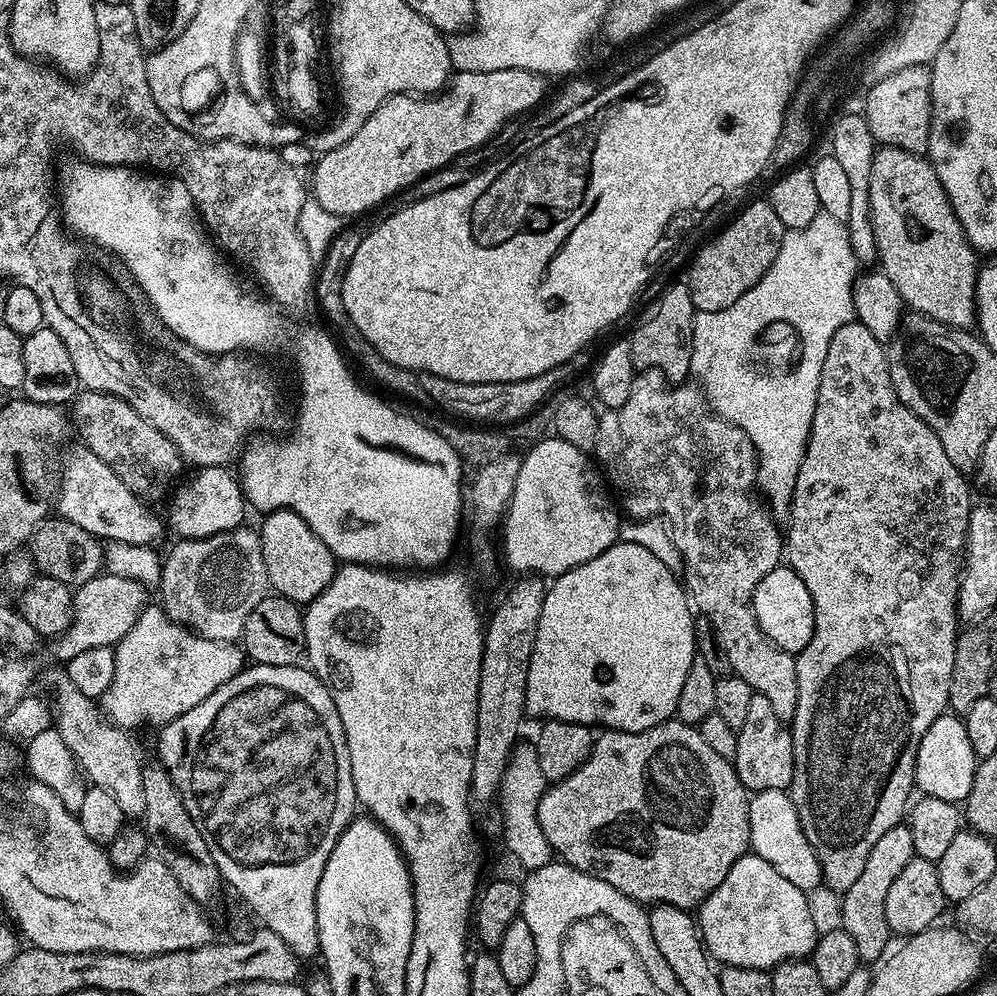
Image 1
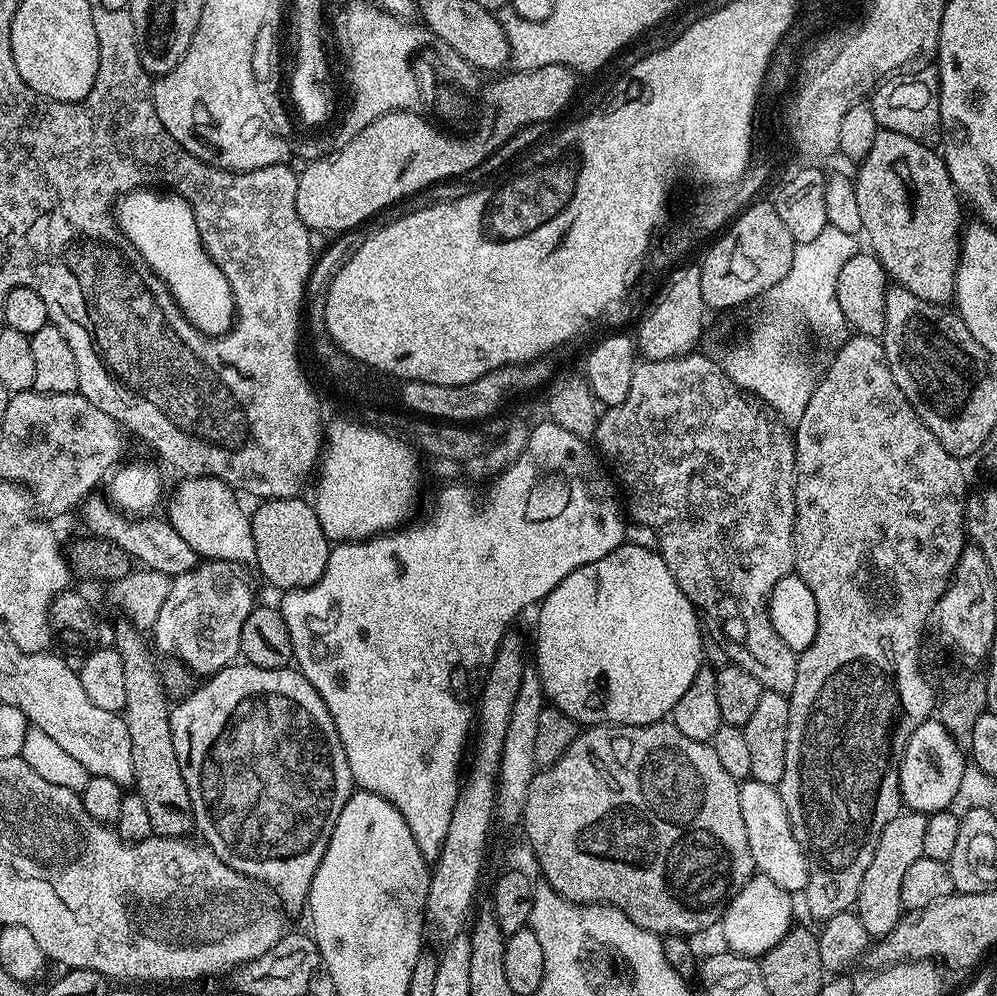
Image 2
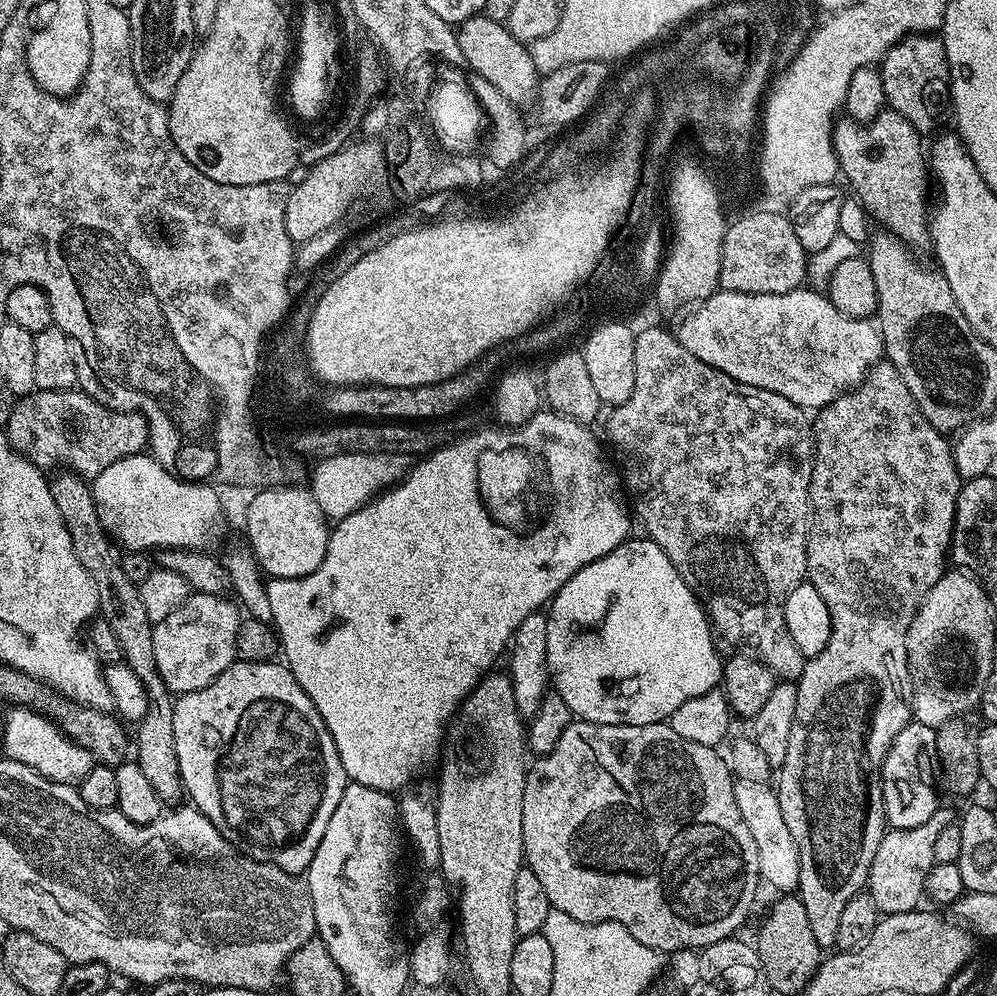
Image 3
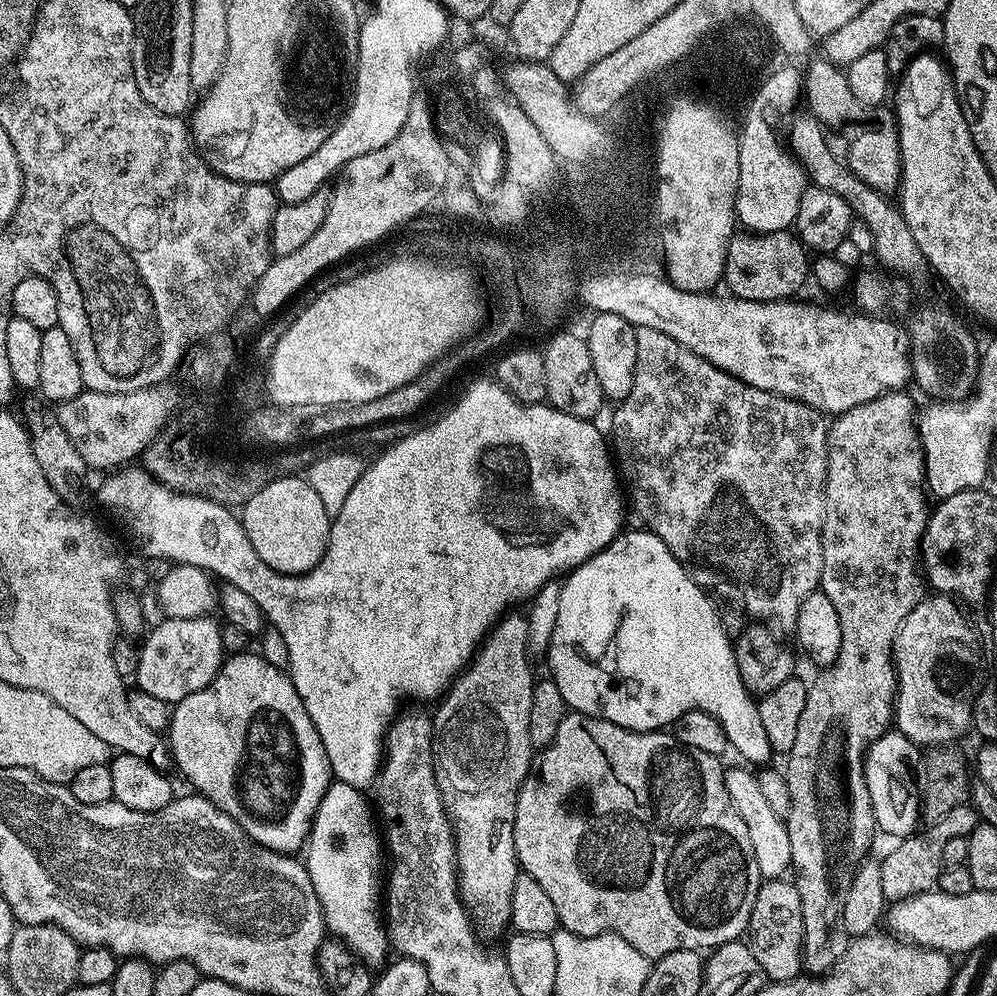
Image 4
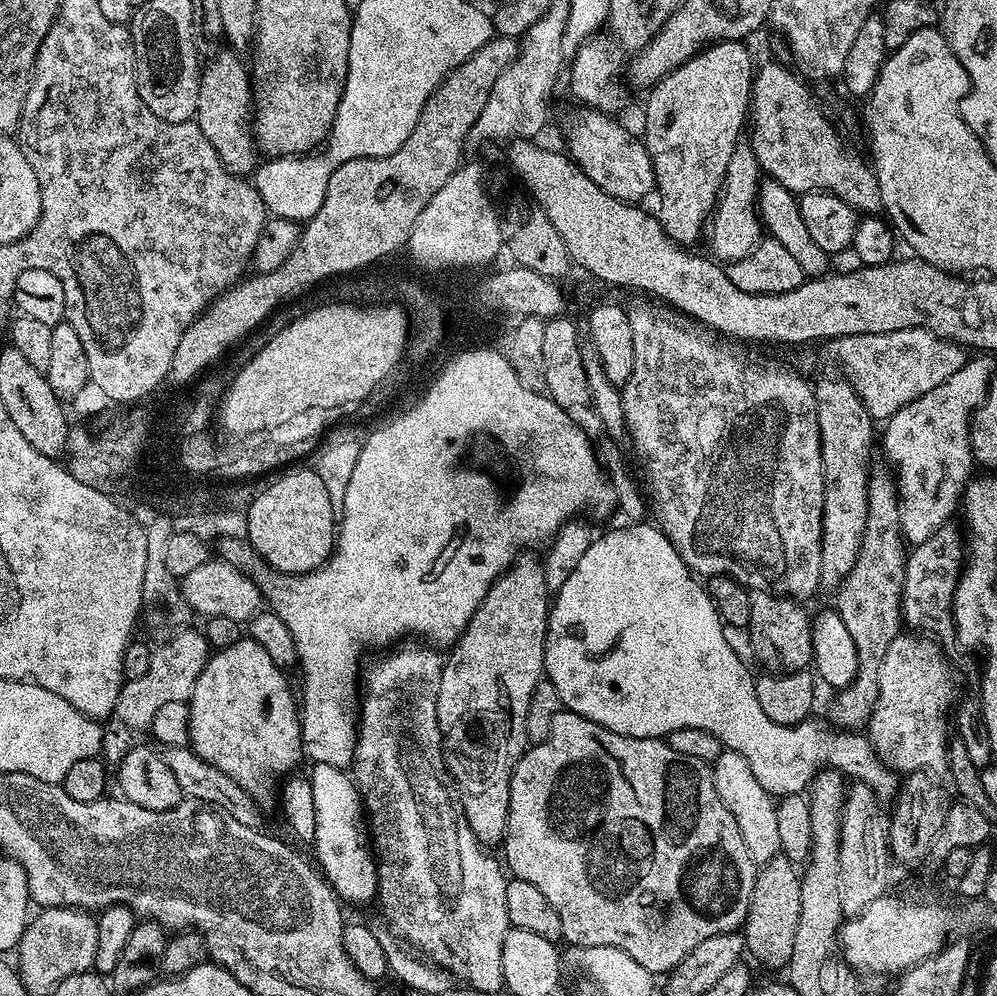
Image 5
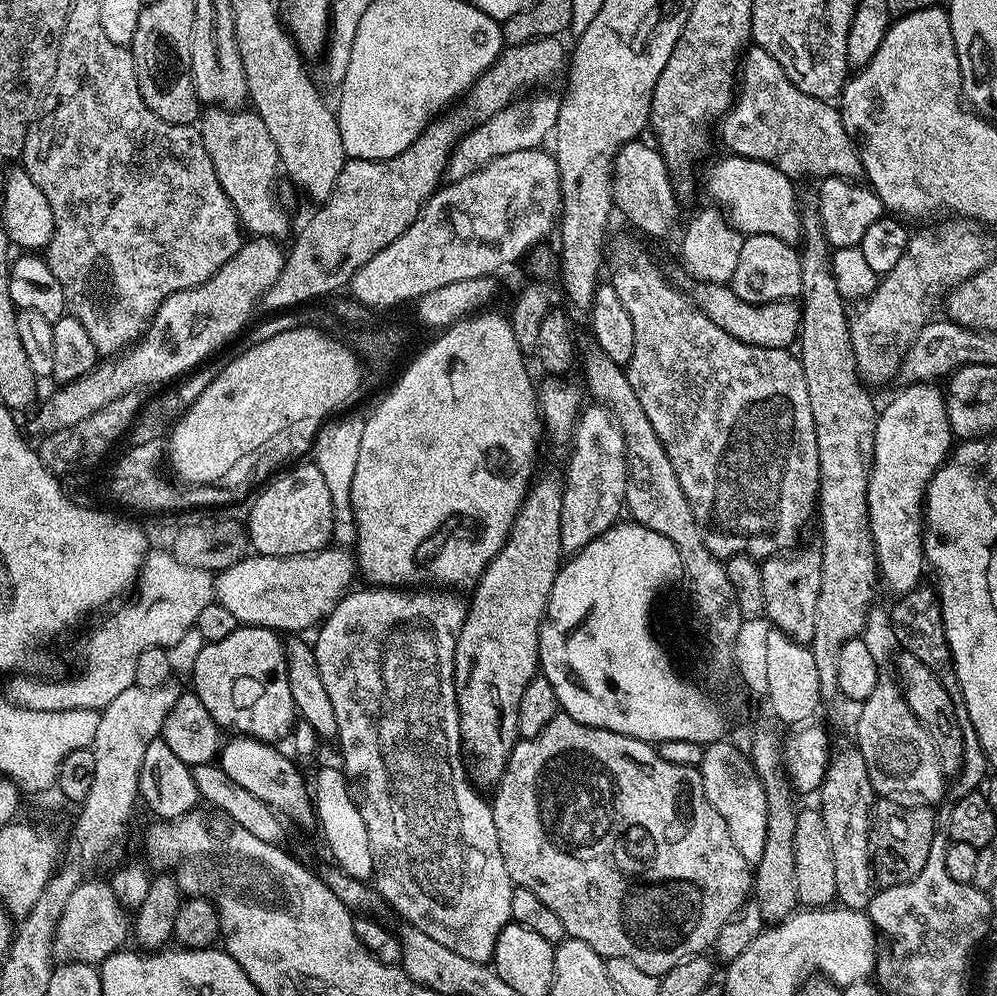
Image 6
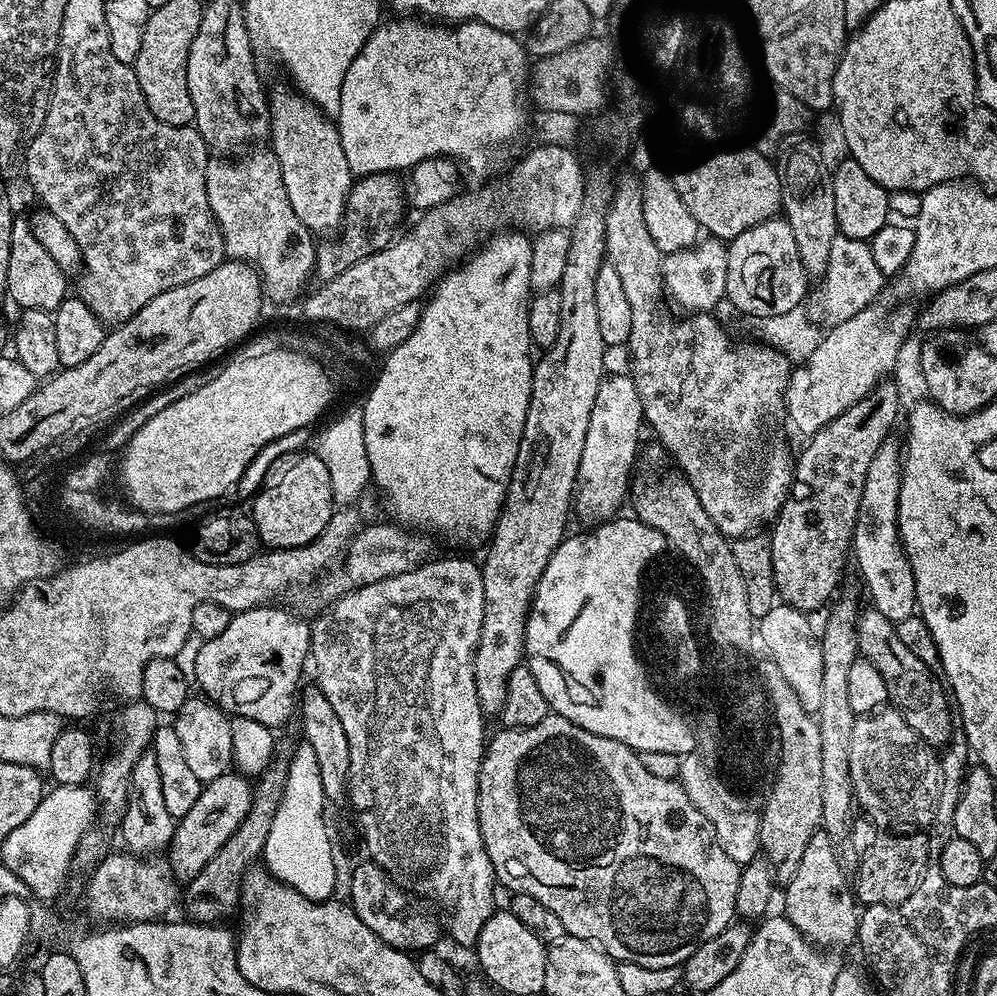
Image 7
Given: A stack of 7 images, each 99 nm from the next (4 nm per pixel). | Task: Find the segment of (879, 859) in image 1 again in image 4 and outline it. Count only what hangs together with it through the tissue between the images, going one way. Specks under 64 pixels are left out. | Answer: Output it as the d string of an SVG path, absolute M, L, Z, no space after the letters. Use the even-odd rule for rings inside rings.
M965 802L954 806L946 818L935 821L932 828L925 836L913 834L901 839L900 844L885 860L879 861L880 873L882 874L882 894L885 901L895 902L898 900L908 900L911 896L917 896L920 892L933 891L940 883L940 873L945 867L944 851L946 842L950 842L959 836L967 837L976 828L978 817L976 809L971 803Z

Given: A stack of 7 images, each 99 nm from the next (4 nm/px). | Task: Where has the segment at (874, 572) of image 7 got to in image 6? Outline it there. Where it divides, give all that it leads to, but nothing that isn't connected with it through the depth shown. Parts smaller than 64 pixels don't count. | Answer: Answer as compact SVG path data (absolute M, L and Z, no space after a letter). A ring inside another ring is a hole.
M912 382L904 387L908 388L879 409L866 490L878 576L896 598L913 592L921 583L920 575L926 572L924 496L928 483L954 447L945 393L928 382Z

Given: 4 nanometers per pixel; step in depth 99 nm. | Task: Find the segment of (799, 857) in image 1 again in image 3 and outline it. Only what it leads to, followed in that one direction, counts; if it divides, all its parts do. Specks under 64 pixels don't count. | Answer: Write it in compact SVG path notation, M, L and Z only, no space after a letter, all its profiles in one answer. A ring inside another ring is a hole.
M736 780L734 783L734 802L738 802L738 810L742 818L746 818L746 827L754 838L754 846L758 846L758 870L760 879L765 885L777 888L777 893L792 894L800 887L800 859L798 846L790 835L786 822L782 819L782 806L776 797L775 787L771 783L746 782Z

